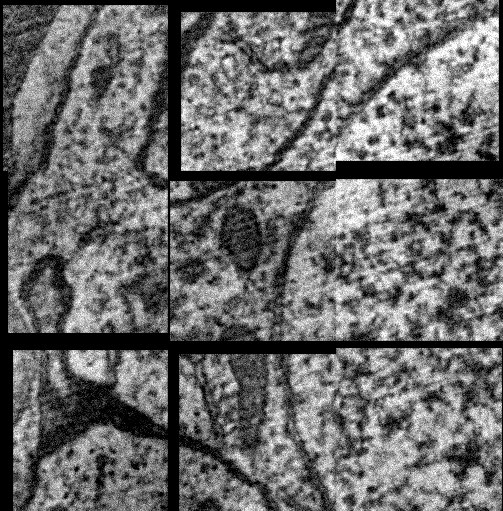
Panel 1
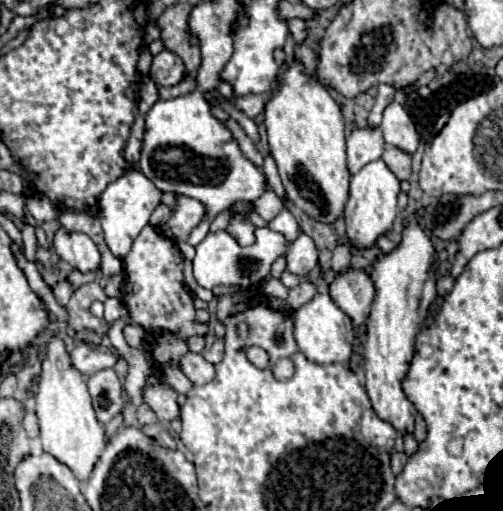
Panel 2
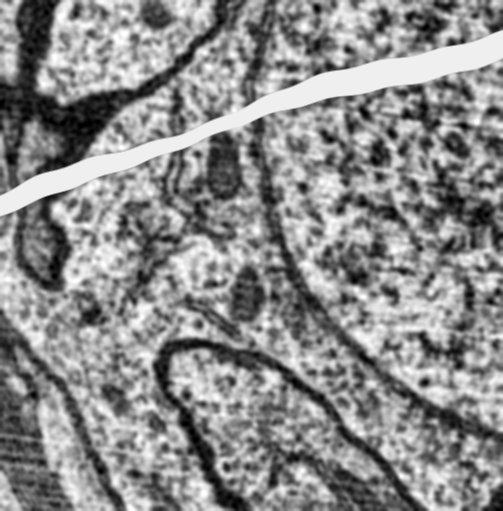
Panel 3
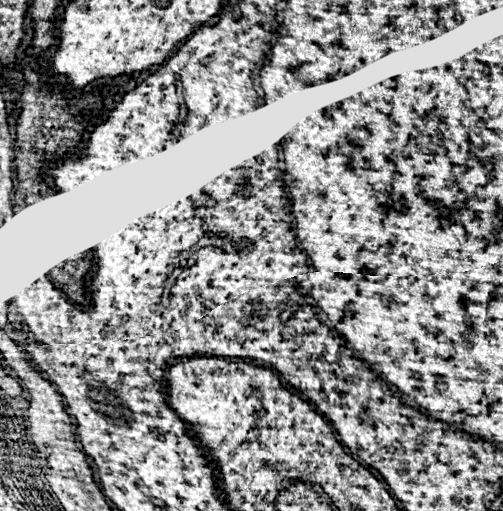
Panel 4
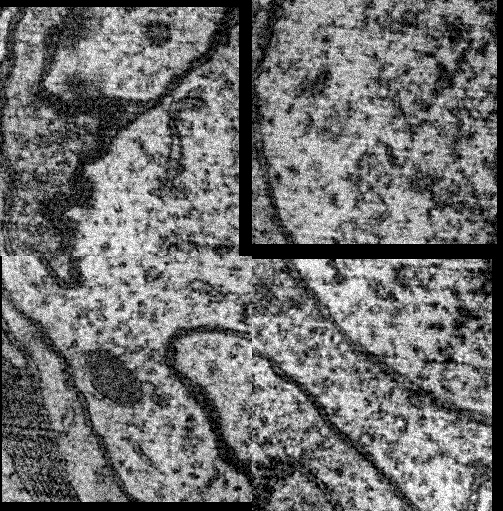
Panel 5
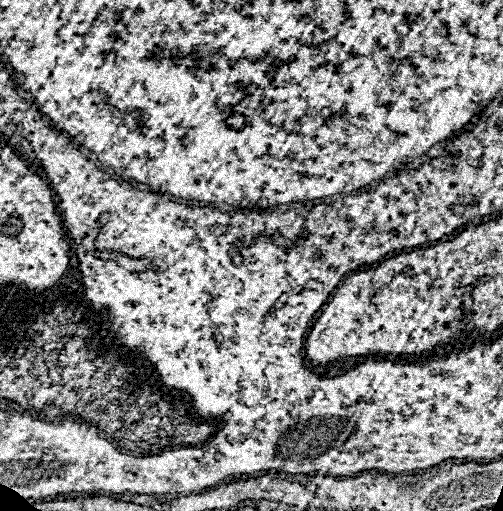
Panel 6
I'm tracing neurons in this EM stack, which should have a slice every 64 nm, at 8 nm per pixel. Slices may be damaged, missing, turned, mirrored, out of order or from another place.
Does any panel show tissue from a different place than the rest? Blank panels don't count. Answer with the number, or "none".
2

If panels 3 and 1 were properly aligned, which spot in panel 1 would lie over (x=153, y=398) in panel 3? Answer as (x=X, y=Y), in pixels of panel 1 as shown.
(x=132, y=148)

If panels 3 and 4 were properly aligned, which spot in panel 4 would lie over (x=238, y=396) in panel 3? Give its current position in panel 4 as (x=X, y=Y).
(x=236, y=410)

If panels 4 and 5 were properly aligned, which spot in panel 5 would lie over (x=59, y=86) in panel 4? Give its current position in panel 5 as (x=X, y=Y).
(x=45, y=113)

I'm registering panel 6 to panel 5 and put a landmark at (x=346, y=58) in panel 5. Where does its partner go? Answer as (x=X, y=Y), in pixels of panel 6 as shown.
(x=126, y=84)

